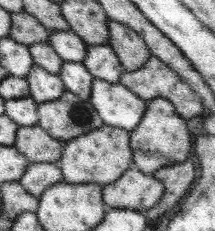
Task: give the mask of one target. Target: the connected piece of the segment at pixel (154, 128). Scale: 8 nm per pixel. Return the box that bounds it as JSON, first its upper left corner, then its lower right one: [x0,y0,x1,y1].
[129,97,192,175]

